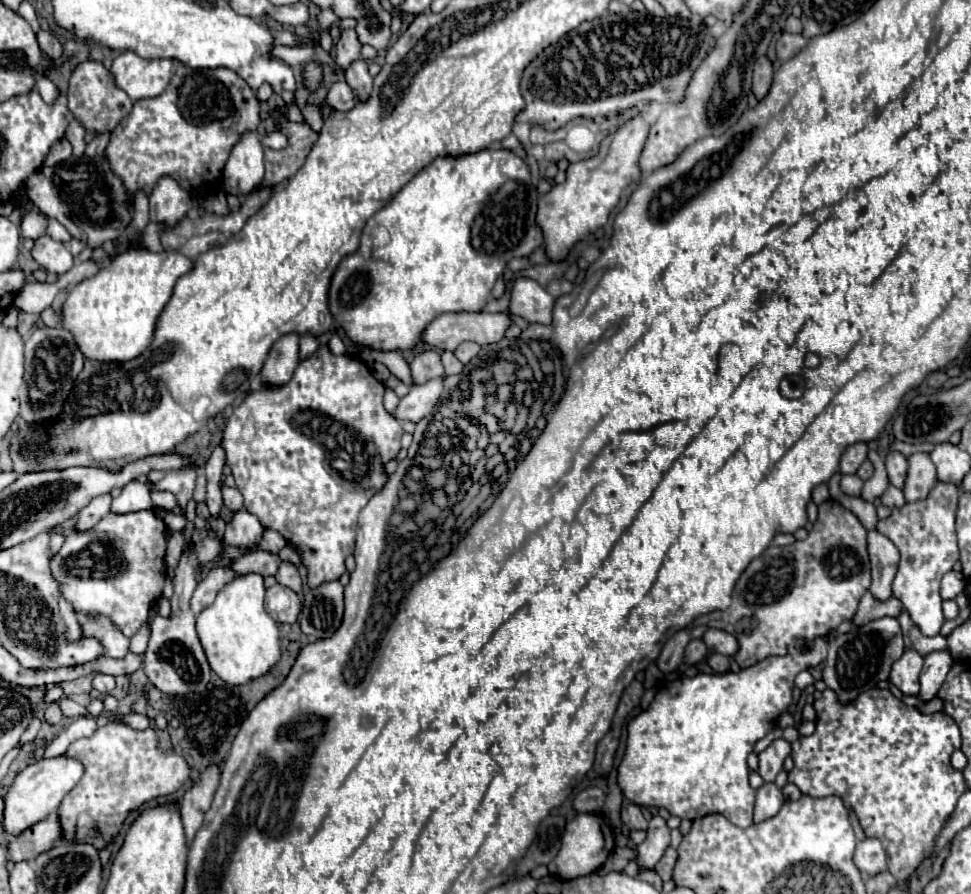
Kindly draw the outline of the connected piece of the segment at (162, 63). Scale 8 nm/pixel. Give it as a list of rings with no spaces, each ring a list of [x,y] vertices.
[[[124,51],[114,59],[110,71],[116,87],[126,91],[136,103],[140,99],[152,99],[166,89],[172,77],[172,65],[170,59],[148,61],[132,51]]]

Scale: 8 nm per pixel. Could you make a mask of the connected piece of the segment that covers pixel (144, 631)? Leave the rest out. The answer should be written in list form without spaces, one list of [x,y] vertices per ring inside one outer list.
[[[144,625],[132,639],[130,639],[130,651],[136,655],[142,655],[146,651],[146,643],[148,643],[148,633],[150,629]]]

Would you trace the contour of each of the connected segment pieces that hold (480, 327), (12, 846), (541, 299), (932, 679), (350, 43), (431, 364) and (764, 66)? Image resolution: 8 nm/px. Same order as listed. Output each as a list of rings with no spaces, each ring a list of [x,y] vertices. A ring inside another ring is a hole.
[[[446,313],[426,327],[422,341],[442,351],[456,351],[462,341],[490,345],[500,341],[510,325],[510,313]]]
[[[52,813],[44,821],[26,829],[22,835],[14,837],[8,843],[8,859],[12,861],[28,861],[36,855],[48,851],[52,845],[62,841],[62,831],[58,825],[58,815]]]
[[[516,279],[512,287],[510,311],[524,317],[528,323],[548,325],[552,323],[554,299],[532,279]]]
[[[948,649],[932,651],[932,653],[928,653],[924,657],[924,669],[920,673],[920,685],[922,685],[922,689],[918,693],[920,699],[930,701],[938,693],[938,689],[944,683],[946,675],[948,675],[948,671],[952,667],[952,663],[954,661],[952,661]]]
[[[344,29],[342,37],[336,45],[336,65],[338,69],[346,69],[352,61],[360,57],[360,41],[354,29]]]
[[[426,349],[422,353],[418,353],[414,357],[414,361],[410,363],[410,373],[414,379],[414,385],[422,385],[434,377],[444,375],[444,365],[440,361],[438,351],[434,349]]]
[[[760,57],[754,63],[754,77],[752,77],[752,93],[760,101],[770,91],[772,85],[772,63],[766,57]]]

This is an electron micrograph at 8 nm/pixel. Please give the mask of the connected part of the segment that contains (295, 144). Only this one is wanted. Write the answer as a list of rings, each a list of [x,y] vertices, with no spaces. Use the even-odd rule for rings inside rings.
[[[278,117],[280,131],[288,137],[288,147],[282,151],[266,149],[264,161],[266,161],[266,177],[260,187],[266,185],[278,185],[286,179],[290,179],[304,163],[306,155],[310,153],[318,133],[310,129],[308,123],[290,123],[284,117]]]

